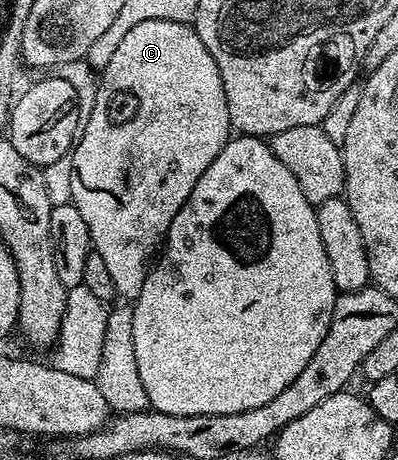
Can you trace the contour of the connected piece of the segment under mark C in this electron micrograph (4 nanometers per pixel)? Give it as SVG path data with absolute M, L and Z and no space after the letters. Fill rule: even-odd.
M151 20L135 25L129 29L128 34L119 43L115 55L112 55L105 69L100 70L99 77L101 77L101 82L97 85L97 94L93 97L93 106L89 109L85 130L82 131L81 138L78 139L77 146L73 149L73 162L68 166L71 171L71 195L73 196L71 204L77 208L79 215L83 215L83 220L87 222L87 231L91 235L93 244L92 252L97 253L107 263L111 280L115 283L117 297L125 299L128 298L125 297L128 293L130 296L143 291L145 276L150 271L155 254L162 248L175 215L179 215L179 207L187 203L199 176L203 175L203 171L211 165L215 157L219 155L219 151L226 145L231 136L232 125L218 65L211 57L211 53L207 51L207 47L203 45L203 41L199 39L196 29L190 24L169 20Z

